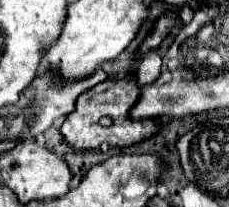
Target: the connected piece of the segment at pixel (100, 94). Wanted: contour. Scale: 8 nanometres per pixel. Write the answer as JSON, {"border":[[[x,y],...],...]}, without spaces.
{"border":[[[127,75],[123,79],[107,79],[89,91],[81,93],[81,97],[75,103],[75,109],[65,115],[65,121],[61,125],[61,135],[65,143],[69,143],[75,149],[87,151],[87,149],[99,149],[101,145],[111,145],[111,147],[129,147],[133,143],[139,143],[147,137],[151,137],[157,129],[157,121],[131,121],[127,111],[129,107],[137,101],[139,97],[139,87],[137,87],[137,77]]]}

